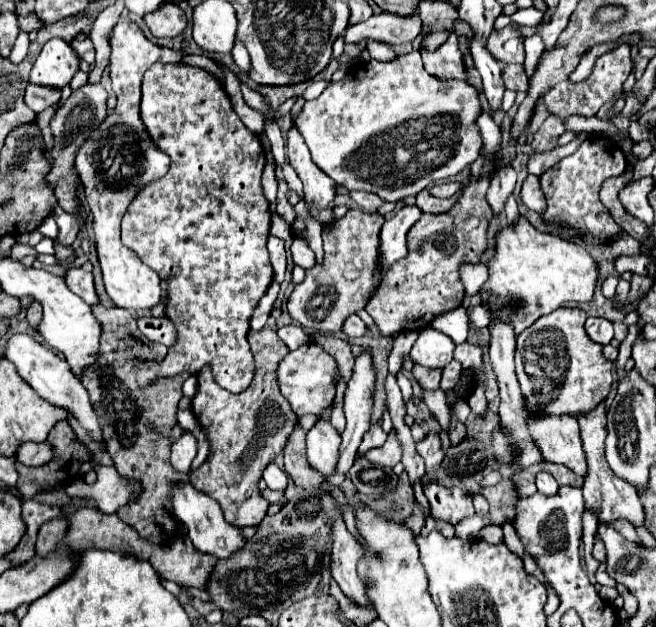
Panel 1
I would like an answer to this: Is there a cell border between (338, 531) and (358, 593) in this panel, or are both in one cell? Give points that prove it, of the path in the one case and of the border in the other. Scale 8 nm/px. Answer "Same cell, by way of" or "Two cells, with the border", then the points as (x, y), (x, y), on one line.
Same cell, by way of (346, 562)

